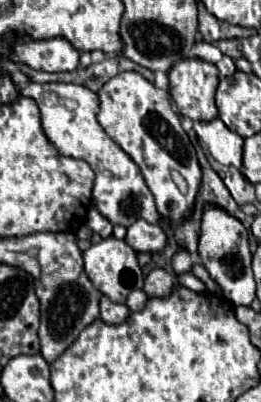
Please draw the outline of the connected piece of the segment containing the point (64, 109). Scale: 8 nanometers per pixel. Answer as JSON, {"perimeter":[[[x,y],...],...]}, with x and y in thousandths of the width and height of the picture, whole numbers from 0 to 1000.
{"perimeter":[[[111,206],[80,221],[80,236],[126,241],[134,256],[149,261],[165,326],[180,346],[203,356],[203,366],[249,391],[318,396],[349,410],[349,420],[364,425],[356,515],[410,550],[464,565],[502,565],[525,545],[556,545],[594,560],[632,550],[632,535],[609,530],[533,415],[372,306],[364,296],[379,271],[372,231],[287,206]]]}

